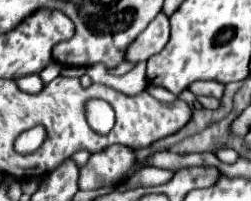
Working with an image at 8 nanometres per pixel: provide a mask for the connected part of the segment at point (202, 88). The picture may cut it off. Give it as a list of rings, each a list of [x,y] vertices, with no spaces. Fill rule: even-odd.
[[[196,81],[188,87],[194,95],[212,95],[216,99],[222,99],[222,91],[224,91],[224,85],[222,83],[216,83],[216,81]]]

